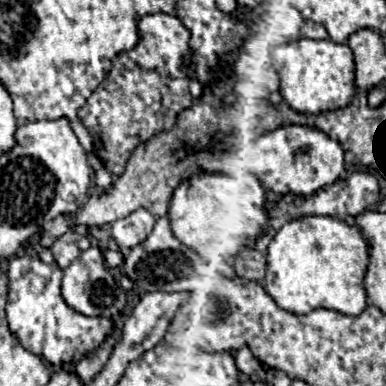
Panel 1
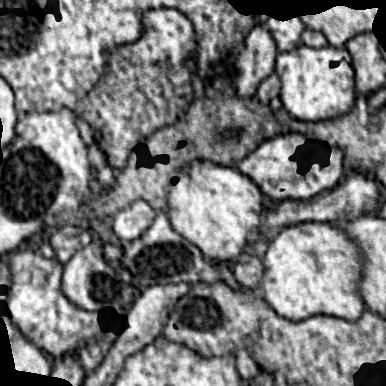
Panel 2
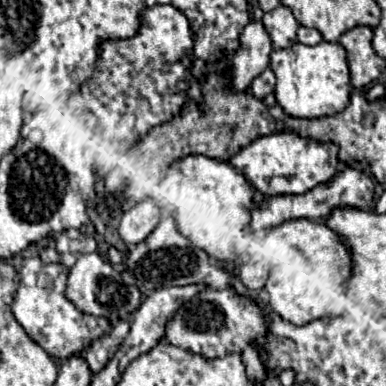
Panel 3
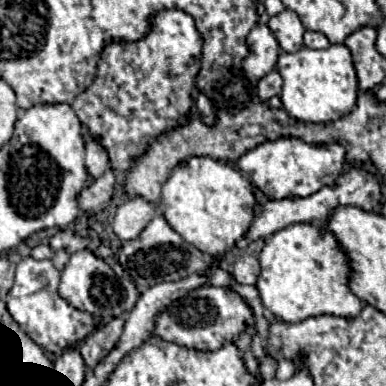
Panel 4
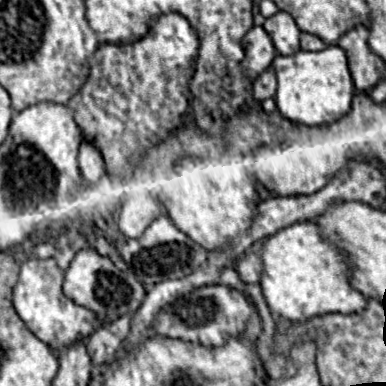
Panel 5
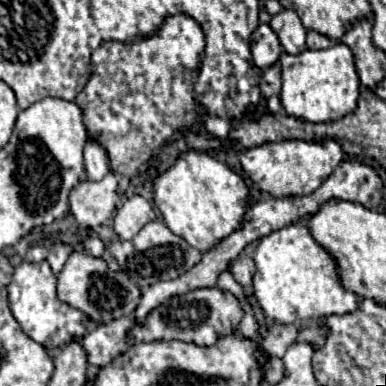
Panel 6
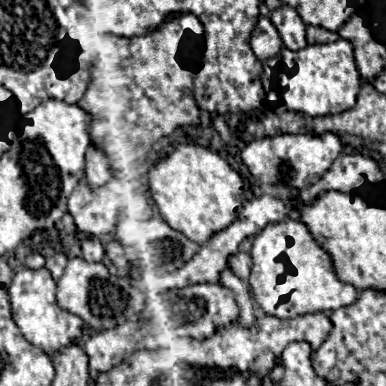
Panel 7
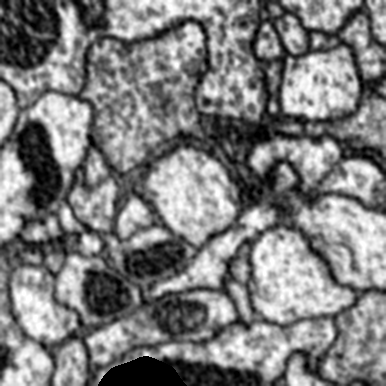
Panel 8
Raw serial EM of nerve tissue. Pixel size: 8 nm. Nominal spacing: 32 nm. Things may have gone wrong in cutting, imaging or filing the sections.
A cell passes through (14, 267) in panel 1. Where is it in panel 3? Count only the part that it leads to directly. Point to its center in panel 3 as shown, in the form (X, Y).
(61, 329)

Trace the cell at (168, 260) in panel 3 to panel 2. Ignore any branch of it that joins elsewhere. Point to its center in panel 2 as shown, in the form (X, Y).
(161, 256)

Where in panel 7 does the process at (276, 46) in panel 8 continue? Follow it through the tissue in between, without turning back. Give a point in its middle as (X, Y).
(265, 42)

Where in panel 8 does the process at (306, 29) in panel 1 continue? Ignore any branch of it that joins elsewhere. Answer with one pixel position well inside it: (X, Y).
(317, 41)

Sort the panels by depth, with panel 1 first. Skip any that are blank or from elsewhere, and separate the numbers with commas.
1, 2, 3, 4, 5, 6, 7, 8

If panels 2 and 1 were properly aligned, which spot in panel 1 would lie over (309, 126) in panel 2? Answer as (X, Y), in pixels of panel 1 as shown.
(310, 120)

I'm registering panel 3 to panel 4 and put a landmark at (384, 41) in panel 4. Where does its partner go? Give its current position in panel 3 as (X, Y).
(378, 37)

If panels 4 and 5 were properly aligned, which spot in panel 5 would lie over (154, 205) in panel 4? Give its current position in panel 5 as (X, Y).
(159, 202)

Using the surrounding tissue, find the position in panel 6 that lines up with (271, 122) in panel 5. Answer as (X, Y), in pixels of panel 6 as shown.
(276, 120)

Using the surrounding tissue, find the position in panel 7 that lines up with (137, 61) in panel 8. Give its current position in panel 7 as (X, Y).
(136, 56)

